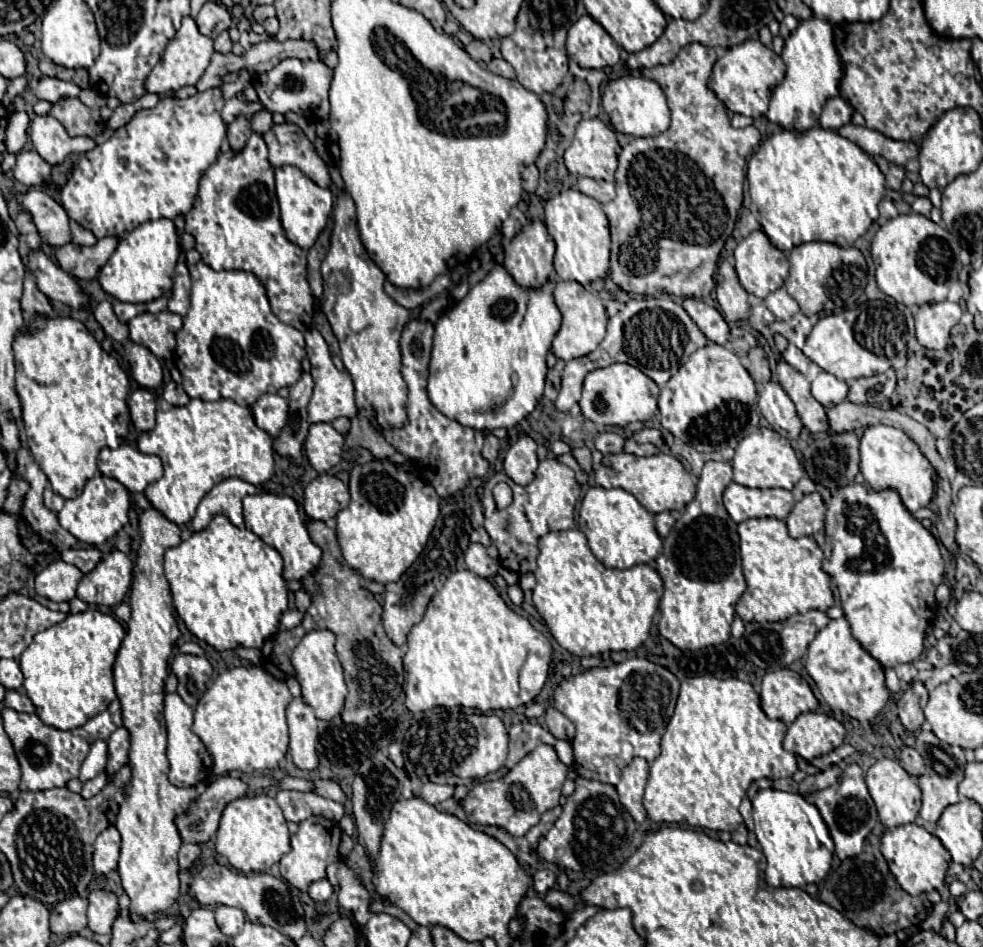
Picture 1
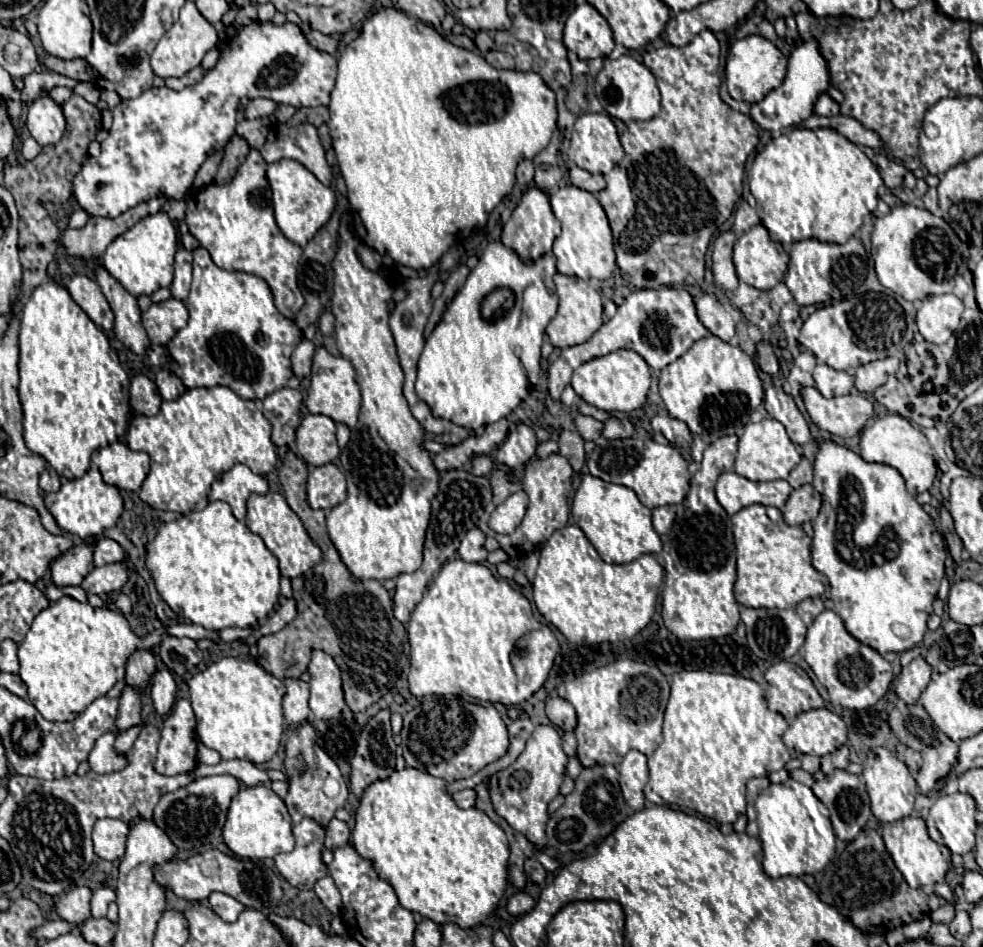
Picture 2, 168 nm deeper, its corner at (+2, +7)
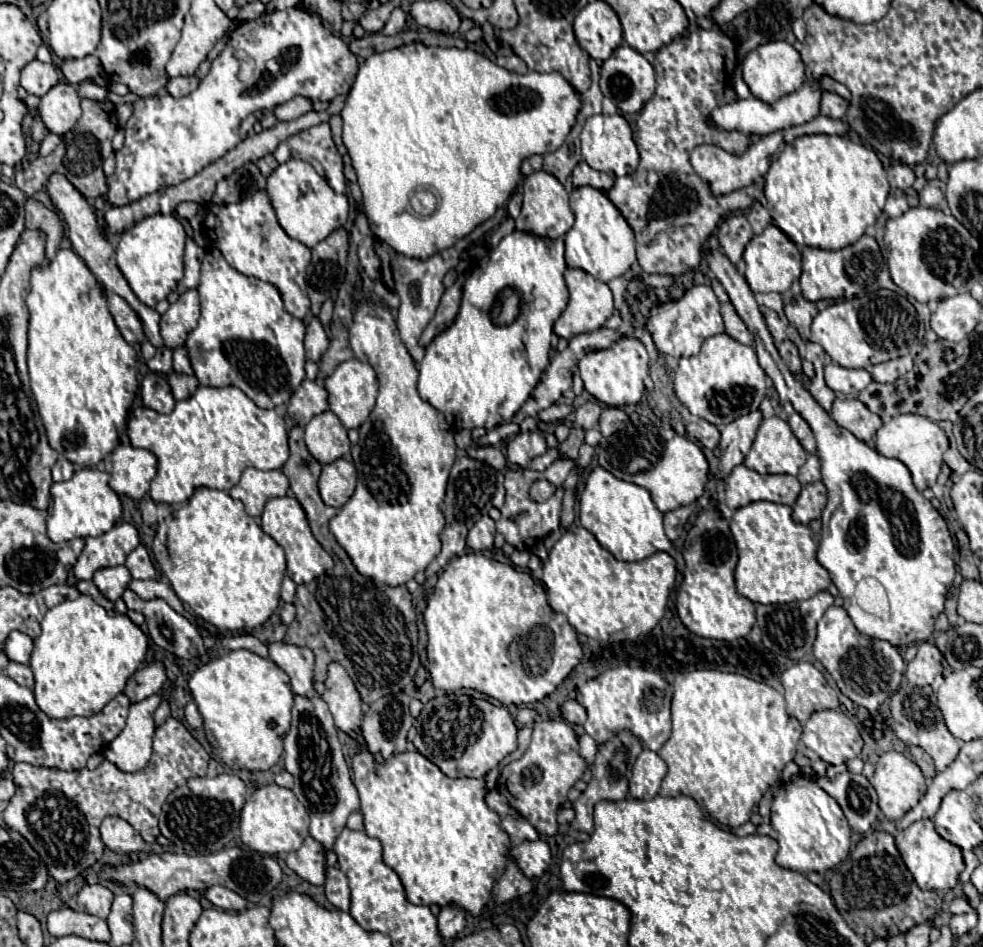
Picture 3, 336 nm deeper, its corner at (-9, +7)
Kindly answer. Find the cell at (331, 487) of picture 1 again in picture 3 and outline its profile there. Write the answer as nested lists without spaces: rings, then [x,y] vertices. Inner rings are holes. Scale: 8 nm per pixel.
[[[336,459],[322,467],[322,475],[318,481],[320,495],[326,505],[342,507],[354,493],[356,487],[356,469],[346,459]]]

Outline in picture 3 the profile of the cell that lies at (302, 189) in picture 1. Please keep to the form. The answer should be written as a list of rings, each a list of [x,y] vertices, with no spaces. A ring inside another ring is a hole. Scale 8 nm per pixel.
[[[290,159],[278,165],[278,169],[272,171],[268,177],[266,191],[272,199],[272,205],[282,229],[292,239],[304,243],[306,247],[314,247],[324,237],[328,237],[334,229],[342,227],[348,219],[350,205],[348,205],[346,195],[334,193],[330,185],[326,183],[326,179],[320,177],[316,169],[302,159]]]

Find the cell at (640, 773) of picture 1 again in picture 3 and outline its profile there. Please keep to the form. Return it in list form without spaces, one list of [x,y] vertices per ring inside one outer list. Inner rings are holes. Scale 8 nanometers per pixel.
[[[644,749],[632,769],[630,779],[630,795],[640,801],[654,799],[660,791],[660,783],[666,777],[666,763],[650,749]]]

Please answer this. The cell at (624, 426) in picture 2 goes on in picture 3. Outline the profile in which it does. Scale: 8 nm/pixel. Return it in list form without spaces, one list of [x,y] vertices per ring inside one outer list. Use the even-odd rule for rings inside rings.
[[[606,407],[600,415],[600,433],[604,437],[614,435],[616,431],[624,429],[626,425],[630,425],[630,417],[626,415],[624,409],[616,409],[616,407]]]

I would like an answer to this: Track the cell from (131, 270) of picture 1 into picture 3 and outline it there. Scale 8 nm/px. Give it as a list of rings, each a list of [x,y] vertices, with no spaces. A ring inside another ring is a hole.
[[[162,213],[146,217],[144,221],[136,223],[132,229],[122,233],[122,239],[116,249],[118,267],[124,273],[136,297],[148,307],[154,307],[158,301],[166,299],[166,295],[174,291],[180,279],[184,277],[182,267],[184,241],[186,231],[182,223],[174,215],[162,215]]]

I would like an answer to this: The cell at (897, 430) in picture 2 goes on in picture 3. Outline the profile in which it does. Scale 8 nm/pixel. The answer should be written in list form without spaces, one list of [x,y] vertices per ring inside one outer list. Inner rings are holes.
[[[912,413],[894,417],[892,421],[884,423],[876,433],[876,451],[884,457],[894,457],[902,461],[910,469],[918,491],[924,491],[926,487],[936,483],[938,473],[942,469],[942,455],[946,449],[948,449],[948,437],[938,427],[938,423],[932,423],[926,417]]]

